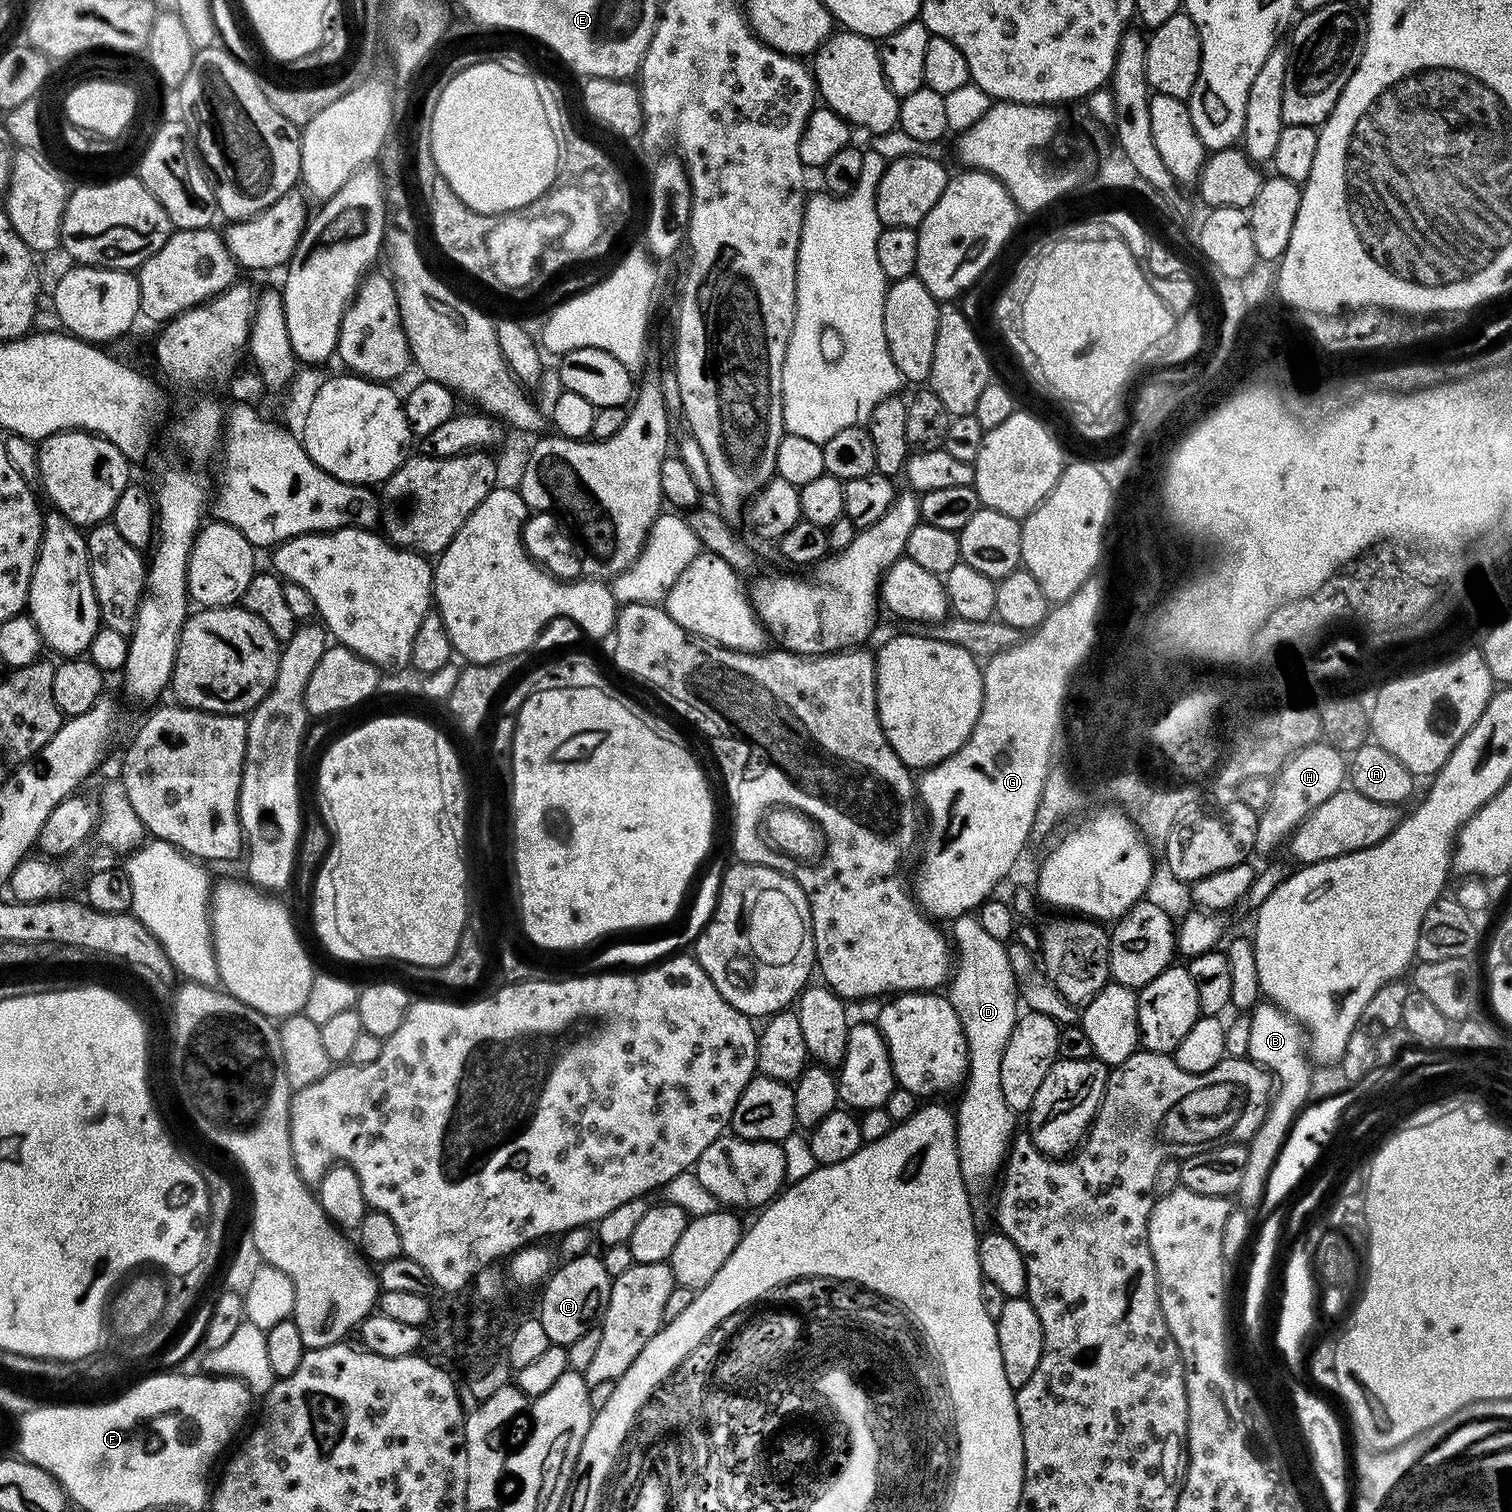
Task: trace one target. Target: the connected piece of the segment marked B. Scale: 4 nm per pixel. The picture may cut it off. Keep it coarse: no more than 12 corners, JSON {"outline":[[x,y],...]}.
{"outline":[[1271,1002],[1251,1009],[1247,1055],[1278,1081],[1246,1144],[1238,1199],[1263,1201],[1313,1068],[1305,1033]]}

